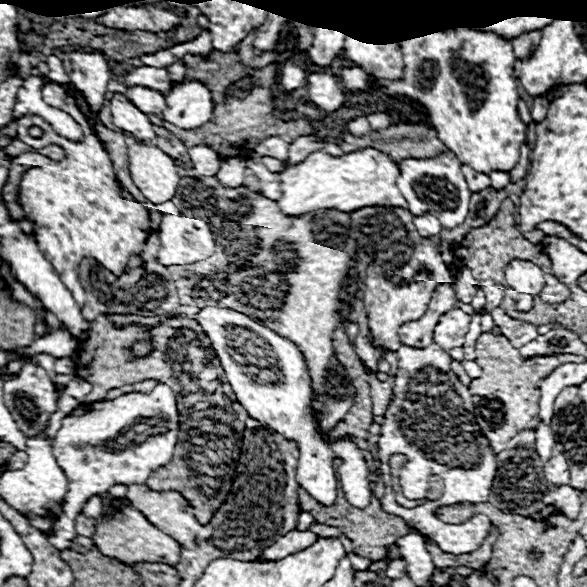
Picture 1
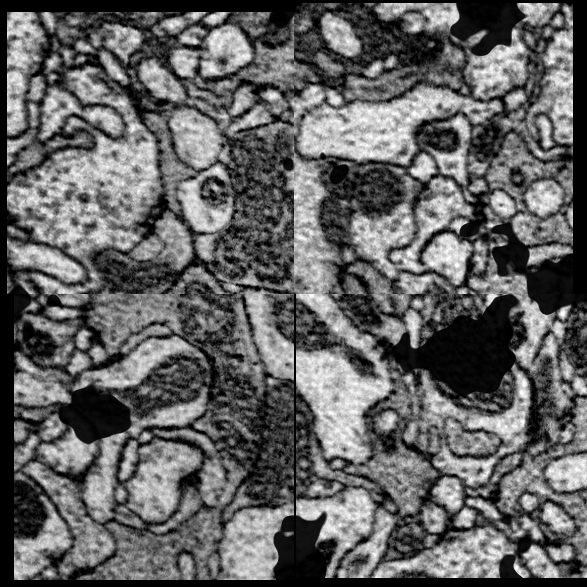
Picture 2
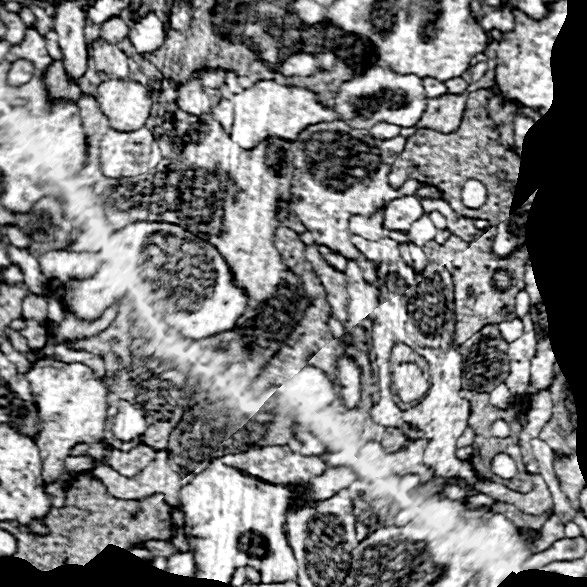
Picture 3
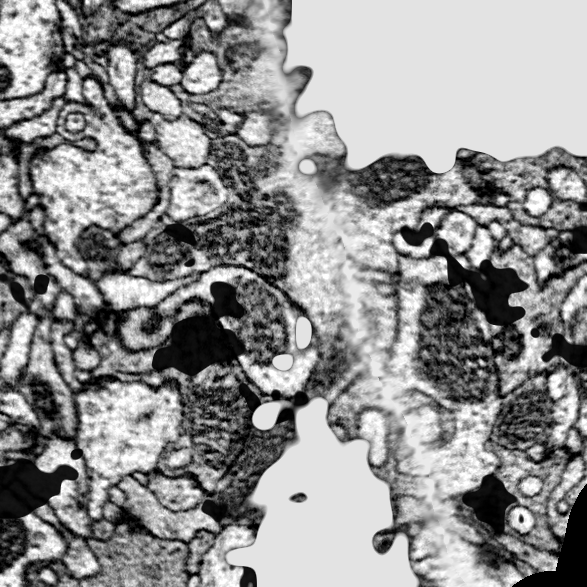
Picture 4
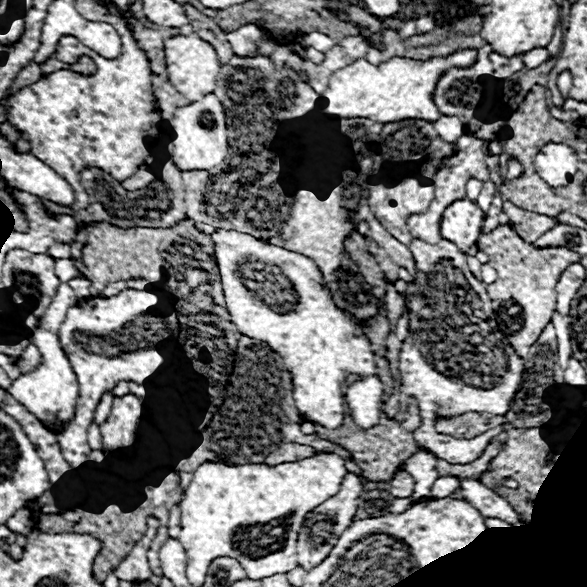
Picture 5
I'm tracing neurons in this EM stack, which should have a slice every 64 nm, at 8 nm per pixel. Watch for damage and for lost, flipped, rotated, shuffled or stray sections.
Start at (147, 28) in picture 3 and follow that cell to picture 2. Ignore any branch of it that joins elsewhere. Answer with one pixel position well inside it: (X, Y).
(227, 50)

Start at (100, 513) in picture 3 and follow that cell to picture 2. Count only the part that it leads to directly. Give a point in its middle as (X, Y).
(148, 562)

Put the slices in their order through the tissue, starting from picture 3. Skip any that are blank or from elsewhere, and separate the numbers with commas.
3, 4, 1, 5, 2

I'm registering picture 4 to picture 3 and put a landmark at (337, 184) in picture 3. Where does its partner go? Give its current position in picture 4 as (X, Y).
(382, 205)

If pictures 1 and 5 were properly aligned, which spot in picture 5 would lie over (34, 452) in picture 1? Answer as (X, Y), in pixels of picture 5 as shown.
(43, 348)

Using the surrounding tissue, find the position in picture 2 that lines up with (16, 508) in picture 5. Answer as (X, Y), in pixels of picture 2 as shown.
(44, 566)

